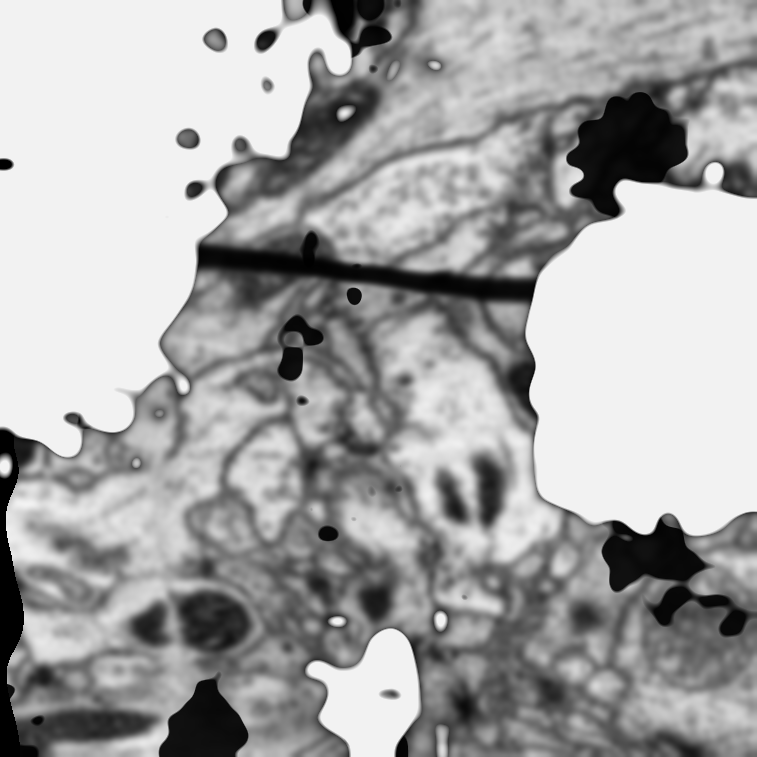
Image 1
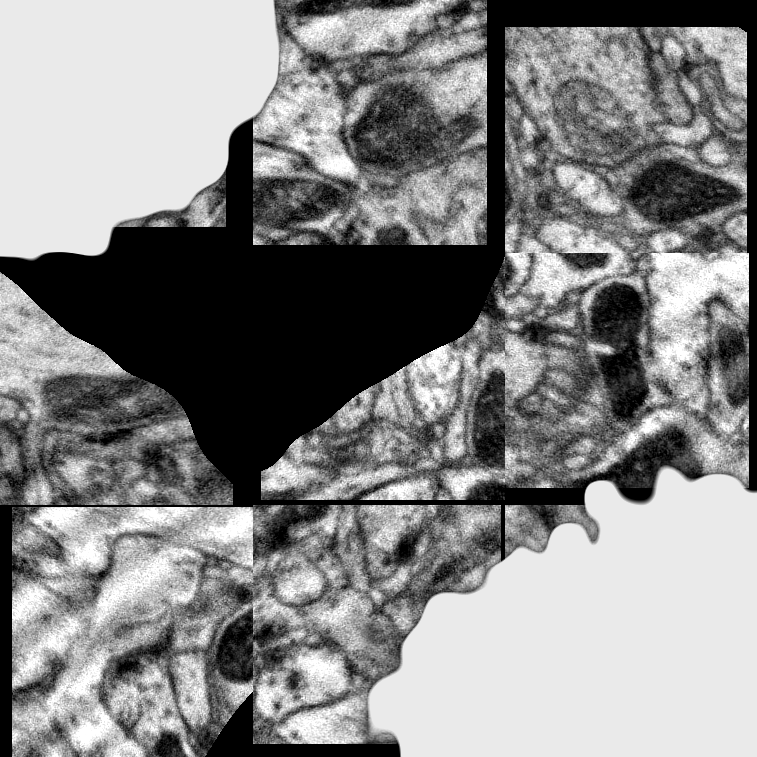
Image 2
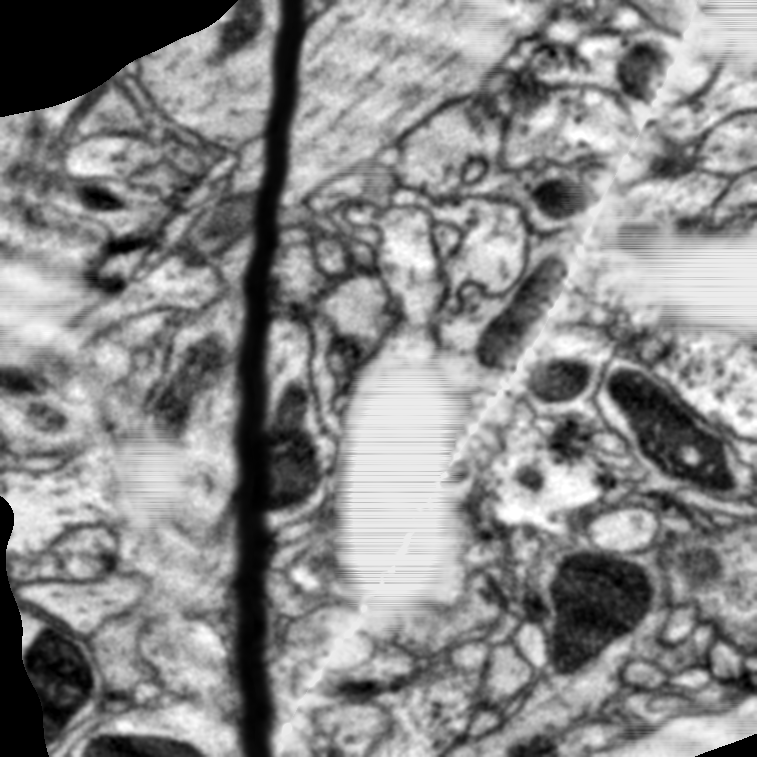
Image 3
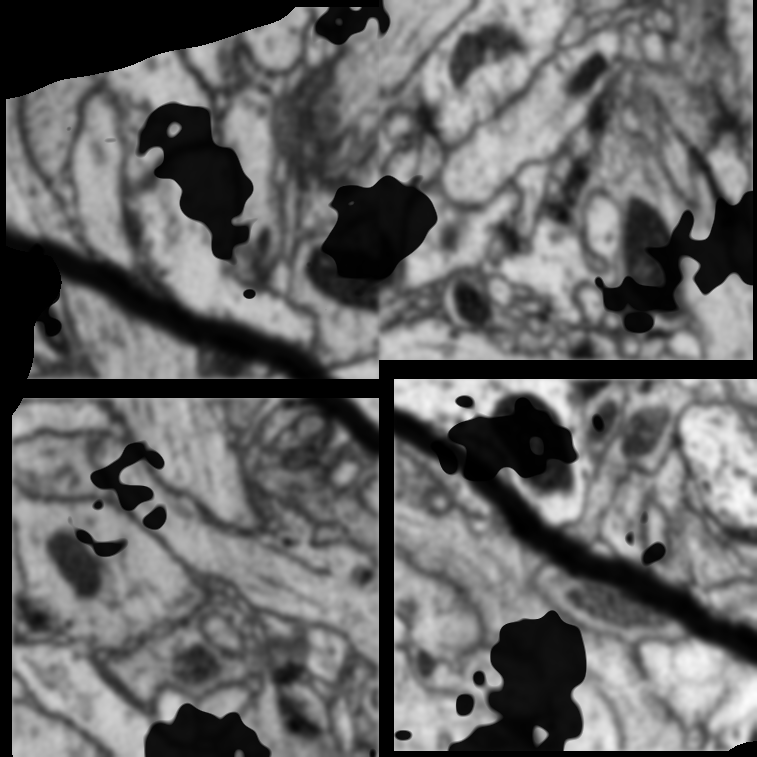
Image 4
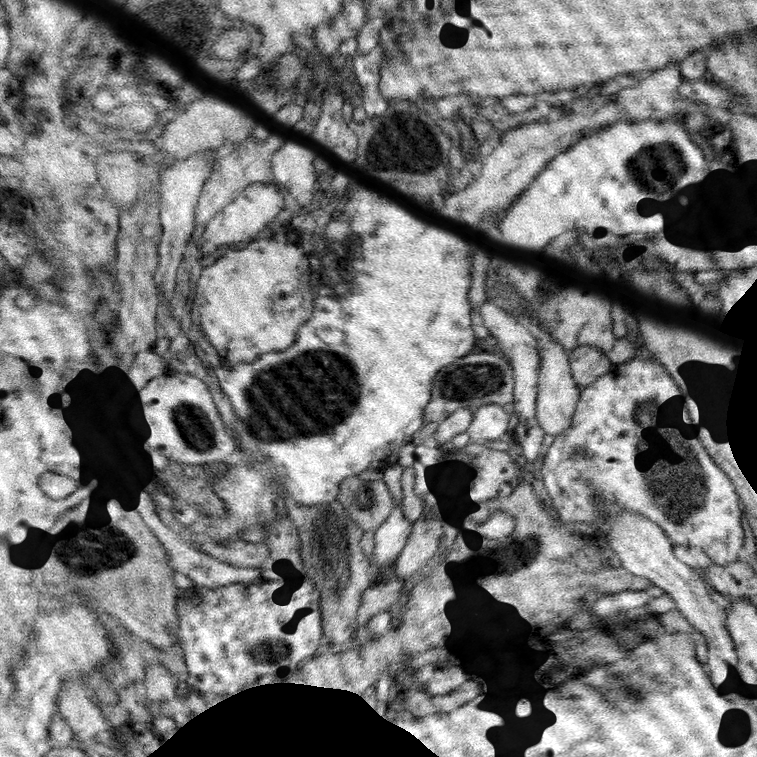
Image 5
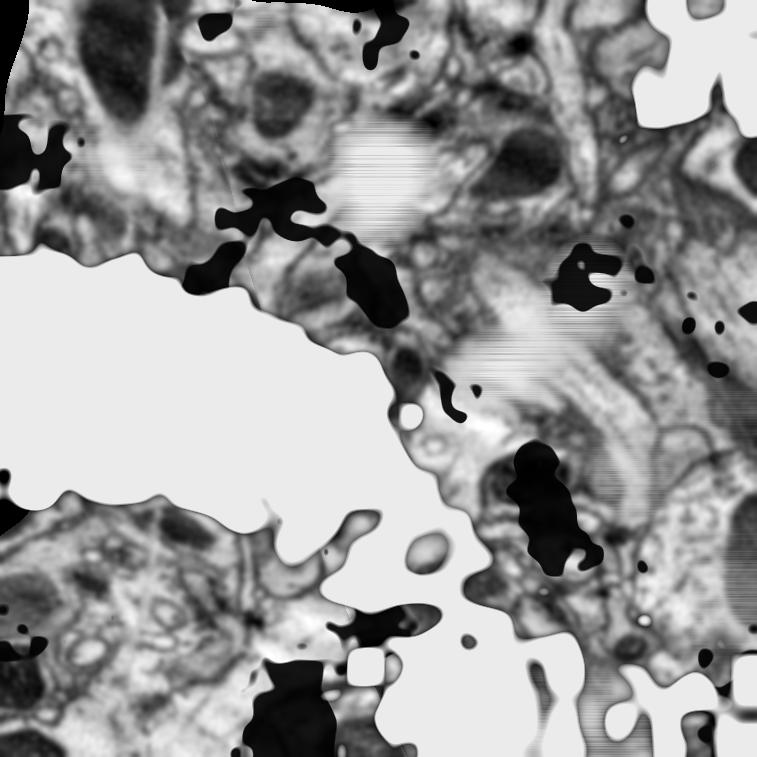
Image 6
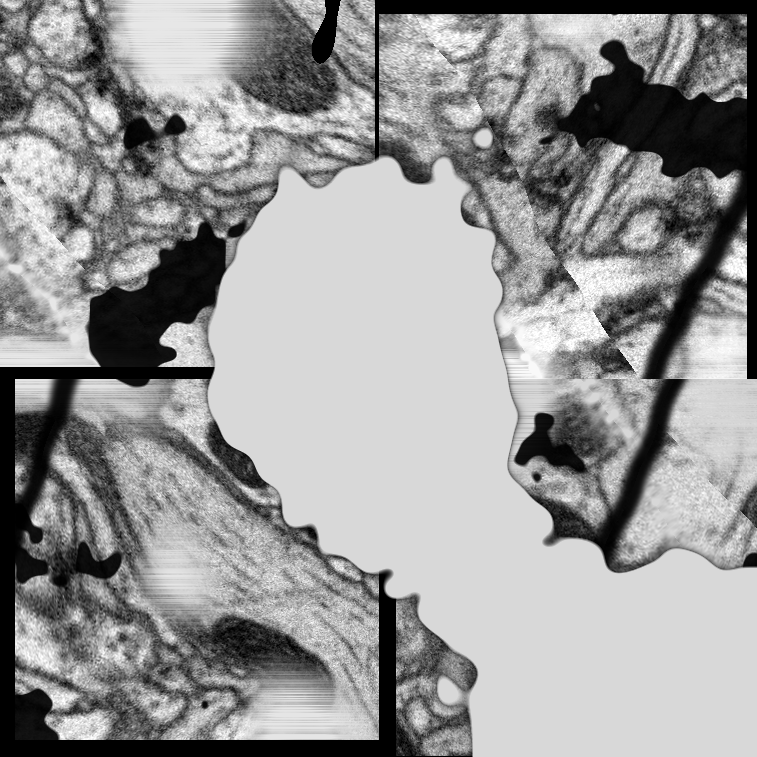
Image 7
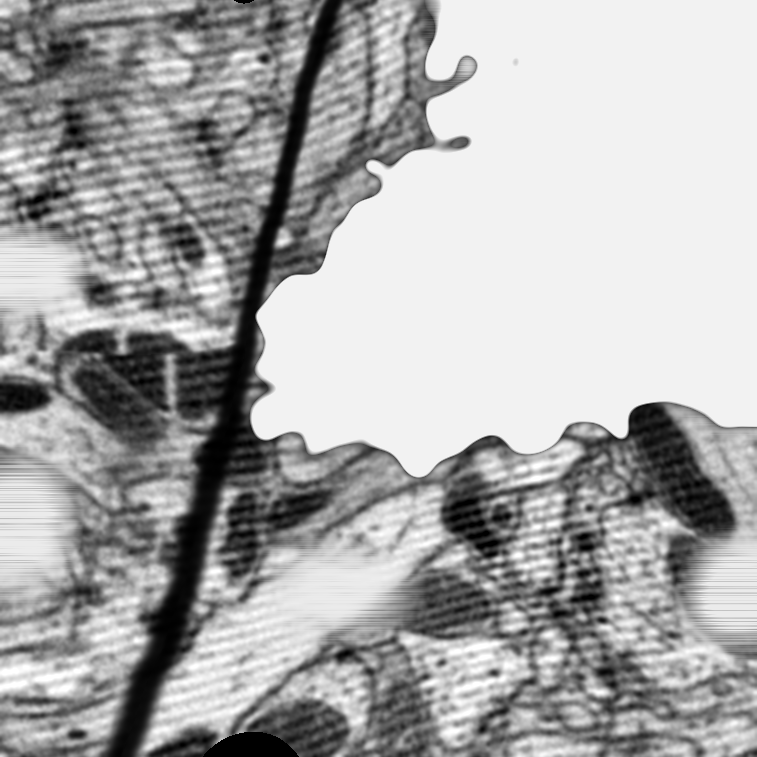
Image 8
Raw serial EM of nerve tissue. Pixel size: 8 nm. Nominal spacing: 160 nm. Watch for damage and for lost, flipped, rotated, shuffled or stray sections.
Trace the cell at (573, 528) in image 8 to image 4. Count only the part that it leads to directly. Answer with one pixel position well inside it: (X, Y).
(432, 155)

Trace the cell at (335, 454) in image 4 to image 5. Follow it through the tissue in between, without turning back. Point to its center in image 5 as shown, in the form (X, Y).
(354, 402)

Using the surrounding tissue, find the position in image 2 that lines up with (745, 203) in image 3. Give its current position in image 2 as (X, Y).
(295, 484)

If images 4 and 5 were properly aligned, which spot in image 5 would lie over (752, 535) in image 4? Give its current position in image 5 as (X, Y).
(195, 617)

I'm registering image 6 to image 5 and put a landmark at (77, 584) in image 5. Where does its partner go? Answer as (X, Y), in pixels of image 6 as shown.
(187, 699)

